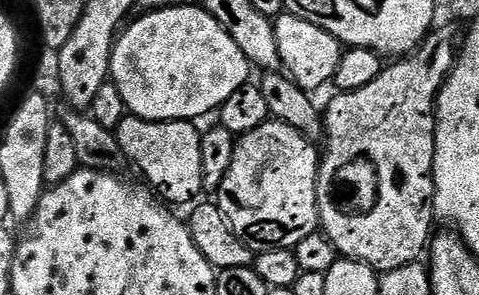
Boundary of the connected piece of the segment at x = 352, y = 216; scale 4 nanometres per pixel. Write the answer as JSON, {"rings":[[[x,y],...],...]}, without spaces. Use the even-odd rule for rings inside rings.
{"rings":[[[451,28],[434,29],[427,39],[411,53],[388,63],[369,86],[361,86],[361,90],[352,92],[339,92],[331,100],[331,105],[325,108],[323,116],[323,126],[325,129],[325,145],[321,152],[319,161],[319,182],[317,196],[319,198],[319,226],[323,235],[333,242],[336,253],[340,257],[348,260],[360,260],[363,264],[368,264],[376,272],[382,274],[389,270],[397,270],[406,264],[416,263],[420,259],[419,255],[426,253],[429,248],[429,241],[432,239],[431,220],[433,221],[433,205],[435,202],[435,183],[433,174],[435,172],[435,106],[439,98],[439,91],[447,81],[451,71],[457,63],[457,40],[455,44],[454,31]]]}

